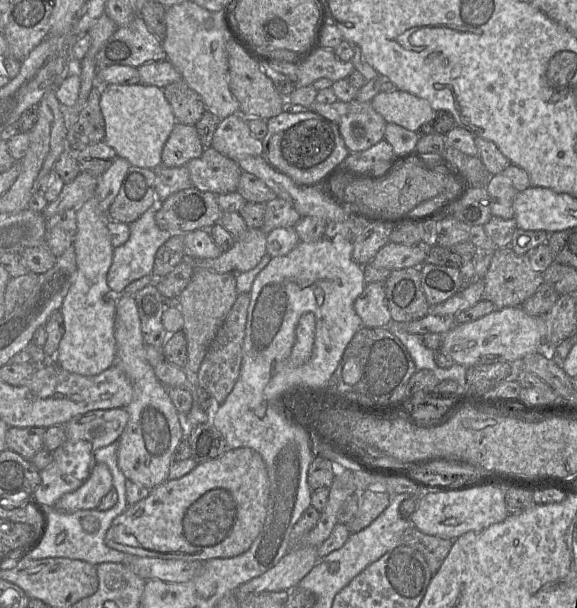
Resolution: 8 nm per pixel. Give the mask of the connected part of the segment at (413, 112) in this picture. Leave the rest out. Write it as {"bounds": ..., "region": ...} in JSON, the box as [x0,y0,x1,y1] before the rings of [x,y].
{"bounds":[371,89,434,131],"region":[[[399,89],[380,91],[371,100],[371,105],[387,123],[400,125],[410,131],[417,131],[434,116],[434,110],[427,100]]]}

